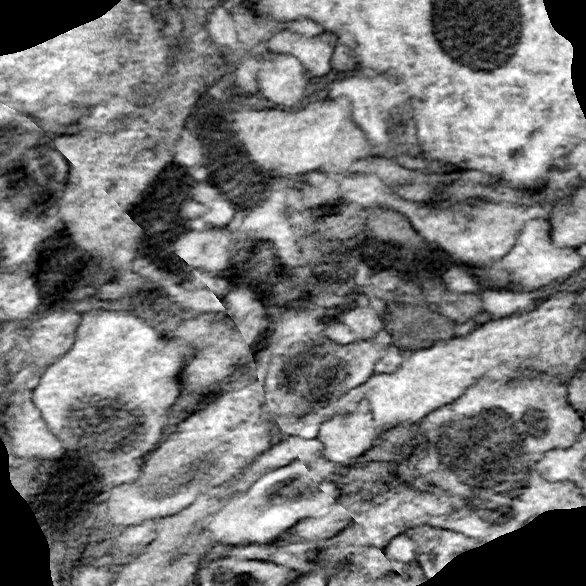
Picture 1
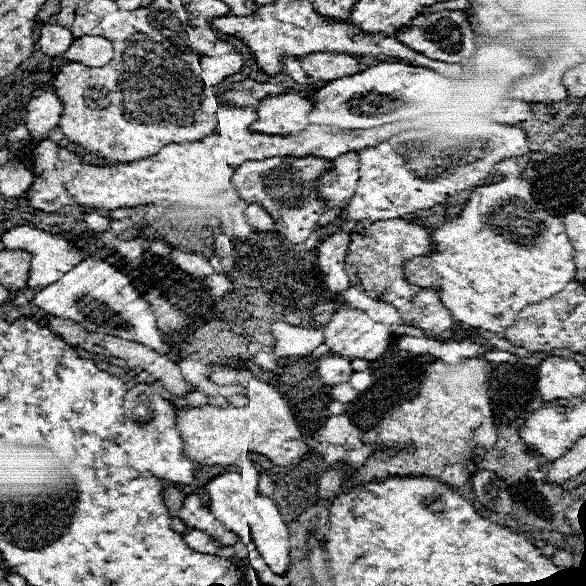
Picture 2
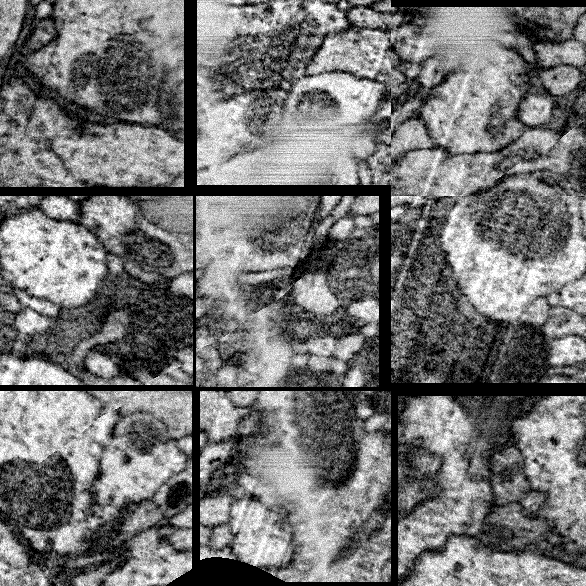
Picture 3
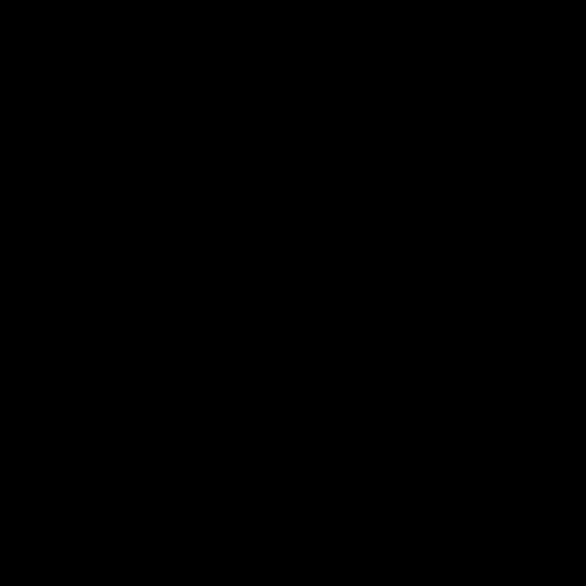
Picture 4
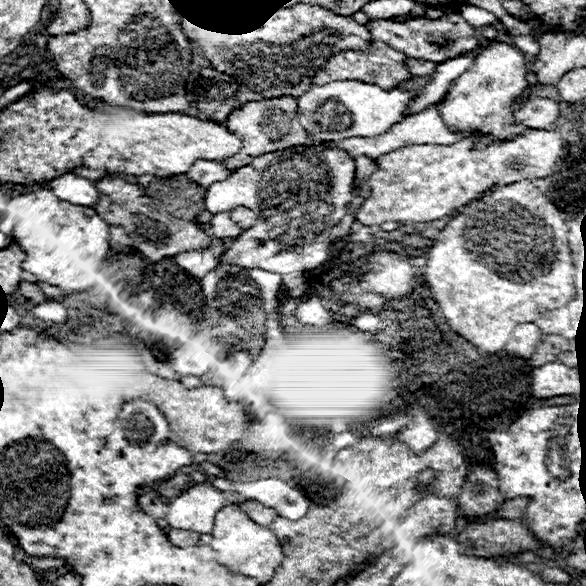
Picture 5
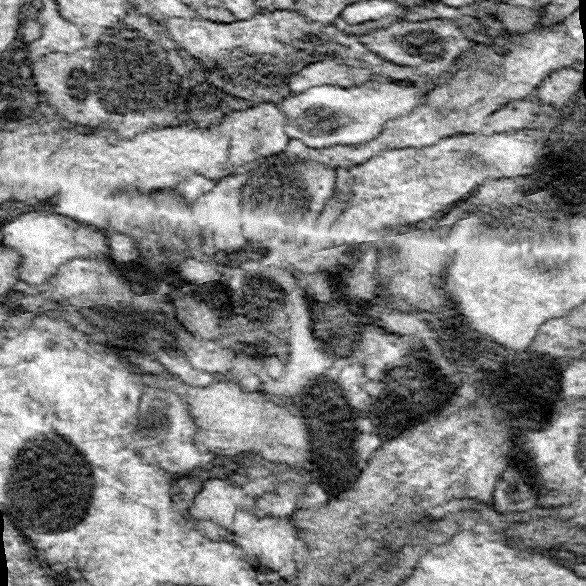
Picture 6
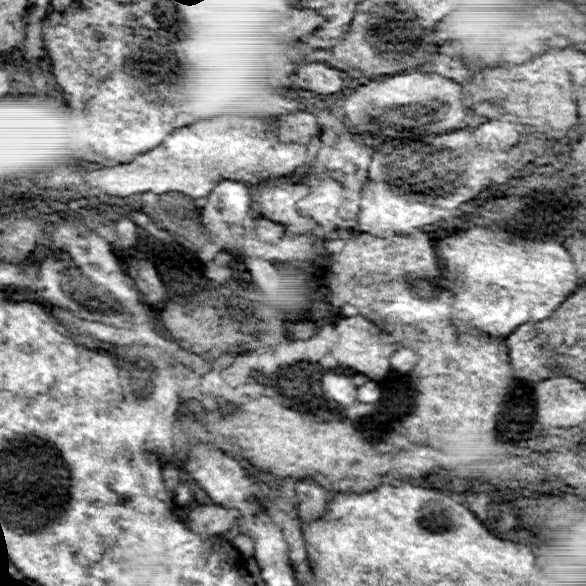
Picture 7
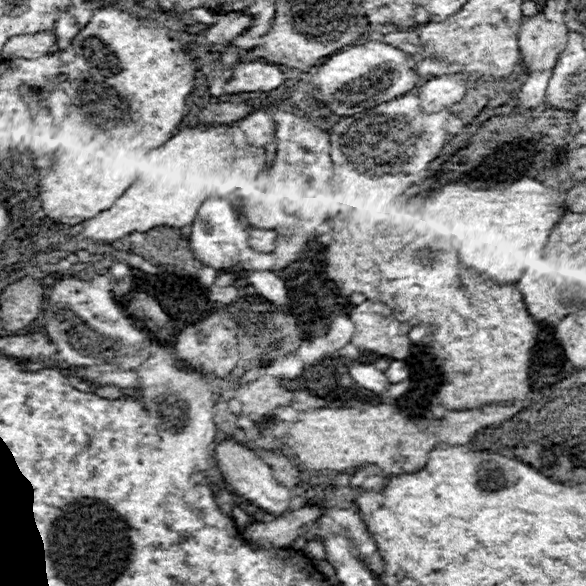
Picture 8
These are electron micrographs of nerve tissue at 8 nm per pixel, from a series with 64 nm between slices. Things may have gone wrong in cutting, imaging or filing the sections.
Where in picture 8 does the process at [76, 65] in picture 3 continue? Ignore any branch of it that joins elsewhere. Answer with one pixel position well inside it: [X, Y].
[125, 83]

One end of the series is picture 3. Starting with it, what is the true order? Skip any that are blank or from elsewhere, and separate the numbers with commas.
3, 5, 6, 1, 2, 7, 8

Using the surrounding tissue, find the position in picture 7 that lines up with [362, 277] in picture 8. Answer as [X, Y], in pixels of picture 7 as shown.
[358, 291]

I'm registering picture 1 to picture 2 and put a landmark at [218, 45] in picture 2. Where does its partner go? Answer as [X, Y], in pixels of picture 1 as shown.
[426, 485]

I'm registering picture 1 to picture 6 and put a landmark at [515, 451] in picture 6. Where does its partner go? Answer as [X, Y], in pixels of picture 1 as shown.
[61, 213]

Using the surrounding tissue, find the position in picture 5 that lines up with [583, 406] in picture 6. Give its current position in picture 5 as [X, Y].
[552, 410]

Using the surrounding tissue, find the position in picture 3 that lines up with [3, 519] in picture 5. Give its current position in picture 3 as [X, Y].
[11, 526]

